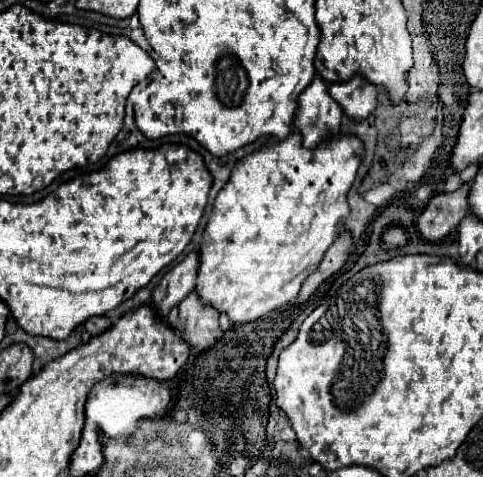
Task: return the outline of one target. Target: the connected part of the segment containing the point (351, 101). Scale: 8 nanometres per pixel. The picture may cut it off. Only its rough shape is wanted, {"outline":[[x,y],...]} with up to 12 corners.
{"outline":[[361,75],[331,83],[329,93],[353,119],[377,105],[377,87]]}

